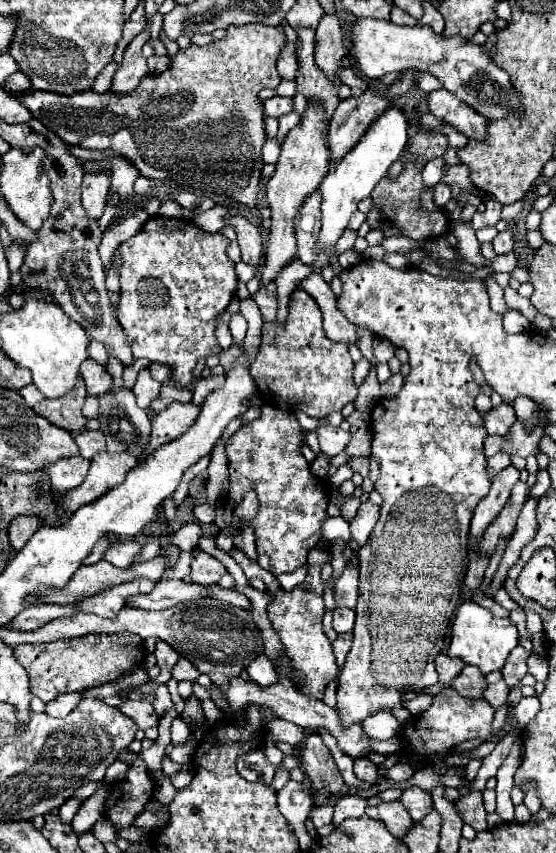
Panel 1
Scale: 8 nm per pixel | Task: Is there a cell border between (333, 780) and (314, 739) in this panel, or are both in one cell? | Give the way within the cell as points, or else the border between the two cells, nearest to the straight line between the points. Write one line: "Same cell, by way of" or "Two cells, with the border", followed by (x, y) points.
Same cell, by way of (332, 779)

